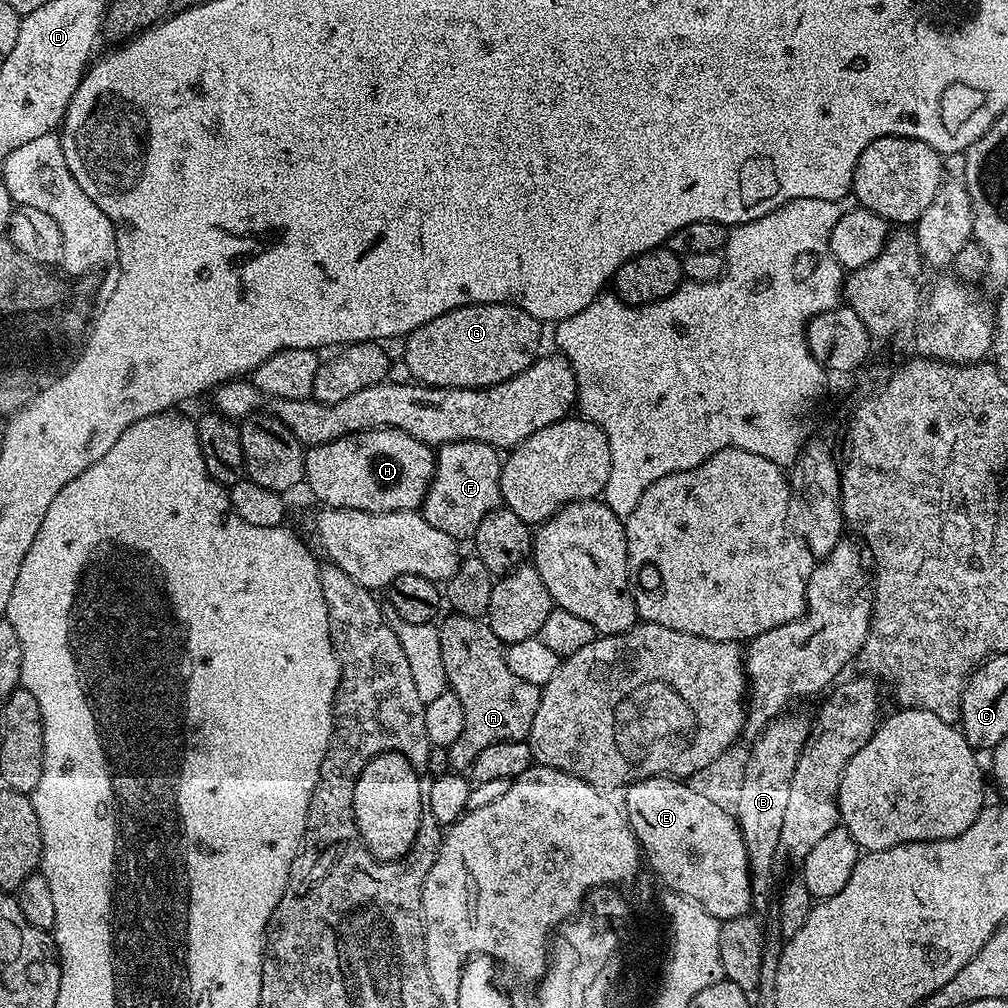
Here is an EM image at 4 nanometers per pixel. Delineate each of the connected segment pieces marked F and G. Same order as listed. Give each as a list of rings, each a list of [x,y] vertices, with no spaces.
[[[459,440],[439,445],[432,484],[424,495],[422,515],[430,526],[450,534],[457,542],[472,538],[478,524],[501,503],[500,466],[502,456],[497,449],[481,440]]]
[[[467,304],[409,332],[403,341],[404,364],[413,381],[429,388],[491,388],[522,374],[538,359],[540,328],[541,321],[512,304]]]

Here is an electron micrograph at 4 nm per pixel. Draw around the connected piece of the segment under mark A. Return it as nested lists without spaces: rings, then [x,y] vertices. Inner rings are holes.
[[[448,614],[442,620],[438,624],[442,666],[446,670],[448,688],[458,694],[458,702],[462,702],[462,710],[466,710],[466,726],[462,726],[462,735],[447,748],[448,766],[451,771],[464,774],[486,746],[527,737],[534,714],[538,714],[540,688],[530,682],[522,682],[522,678],[510,671],[504,657],[505,645],[500,643],[492,627],[483,619]]]

